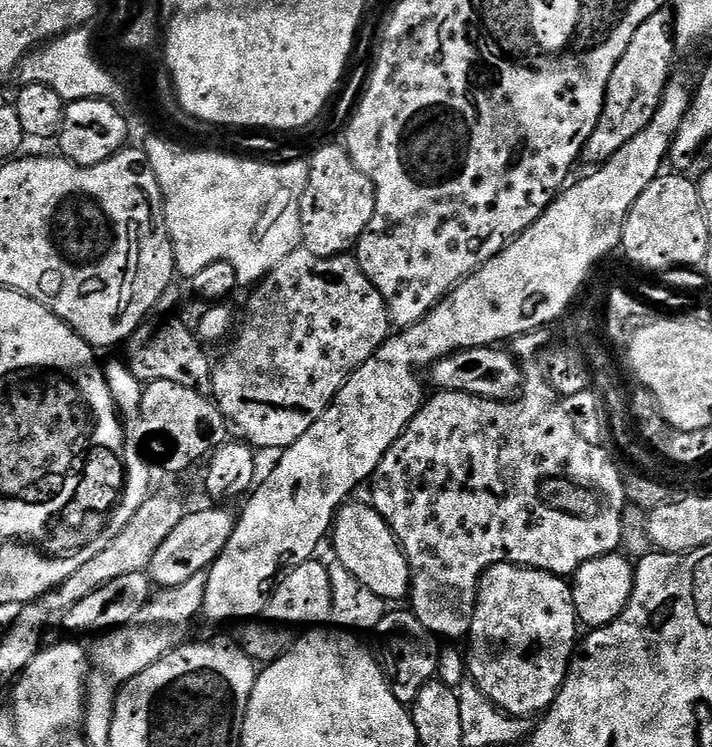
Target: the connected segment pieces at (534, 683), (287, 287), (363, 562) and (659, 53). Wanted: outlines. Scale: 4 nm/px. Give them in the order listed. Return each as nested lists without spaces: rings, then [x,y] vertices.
[[[499,564],[493,568],[487,568],[484,571],[483,578],[480,579],[479,588],[476,589],[476,609],[474,610],[474,618],[470,622],[470,630],[466,637],[466,645],[468,644],[468,672],[472,675],[469,676],[471,683],[477,684],[482,690],[482,694],[486,694],[486,698],[490,698],[490,702],[494,702],[509,716],[532,718],[535,717],[535,712],[537,714],[547,712],[566,678],[569,663],[577,651],[578,636],[576,640],[576,628],[578,629],[578,621],[574,610],[572,585],[565,577],[555,576],[537,568],[522,568],[519,564]]]
[[[303,246],[286,254],[286,258],[249,292],[252,293],[244,308],[244,317],[241,320],[239,317],[238,327],[231,337],[232,345],[220,361],[215,361],[211,399],[237,441],[256,450],[283,450],[298,442],[298,438],[322,418],[340,387],[383,346],[390,335],[388,307],[374,282],[366,278],[355,255],[322,258],[310,254]]]
[[[345,502],[340,505],[340,511],[336,513],[330,533],[330,544],[336,551],[335,563],[346,566],[362,586],[374,590],[385,602],[400,600],[409,595],[412,587],[412,575],[406,554],[396,541],[396,535],[390,530],[390,526],[378,514],[371,503],[352,504]]]
[[[661,10],[654,13],[638,30],[634,30],[634,38],[630,38],[630,46],[626,46],[626,54],[618,58],[618,66],[614,66],[614,74],[610,74],[610,82],[606,86],[606,98],[602,106],[602,114],[598,118],[598,126],[594,134],[586,142],[582,153],[583,163],[599,166],[608,160],[634,134],[642,134],[646,126],[650,126],[650,118],[654,118],[658,110],[660,98],[673,75],[672,59],[678,55],[674,39],[674,16],[671,11]]]

